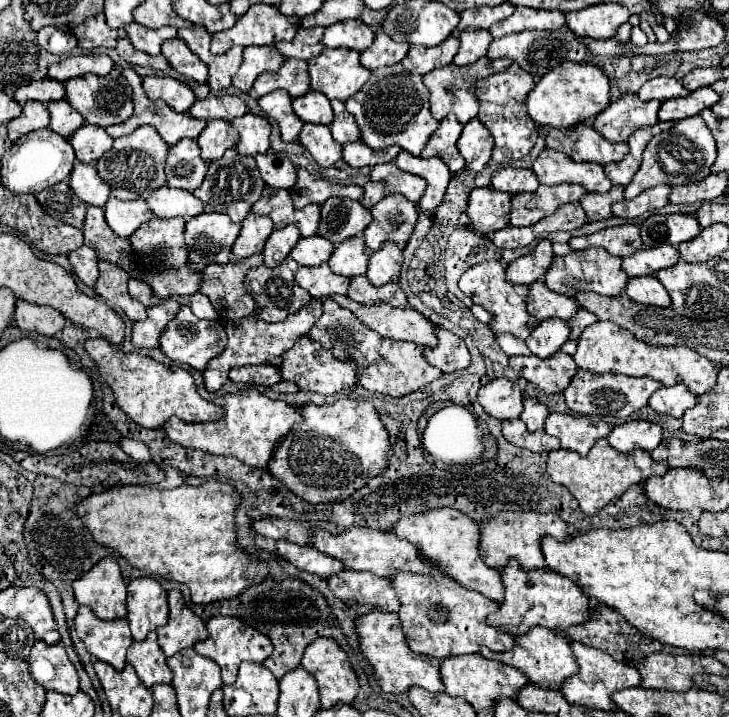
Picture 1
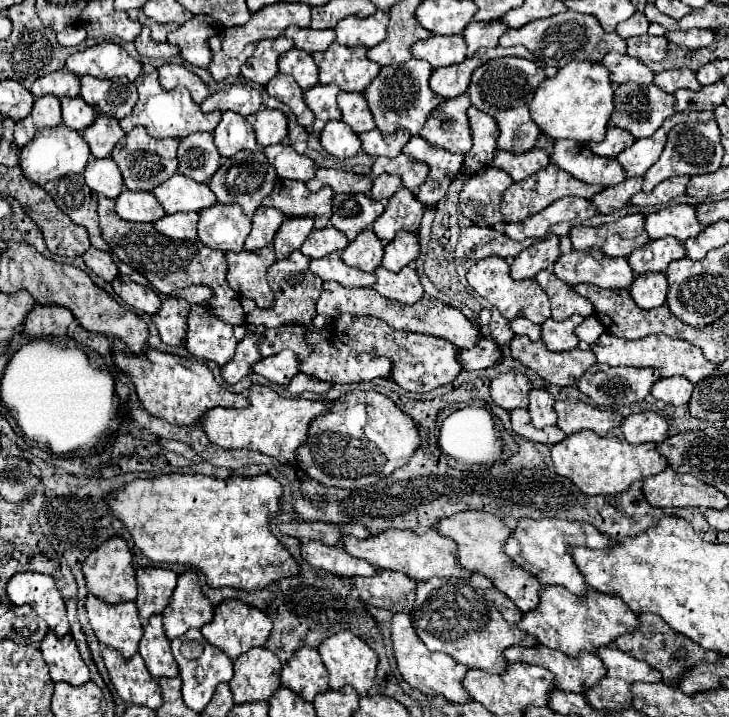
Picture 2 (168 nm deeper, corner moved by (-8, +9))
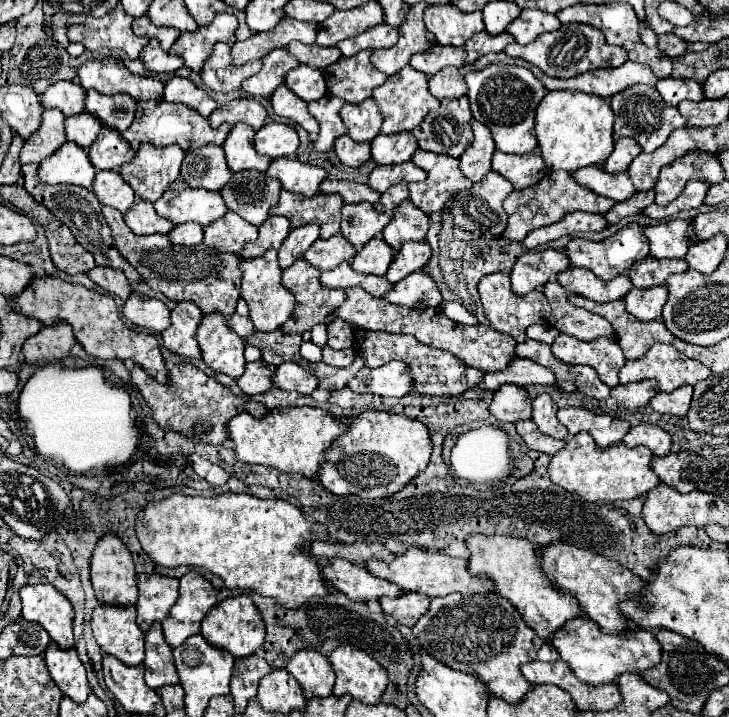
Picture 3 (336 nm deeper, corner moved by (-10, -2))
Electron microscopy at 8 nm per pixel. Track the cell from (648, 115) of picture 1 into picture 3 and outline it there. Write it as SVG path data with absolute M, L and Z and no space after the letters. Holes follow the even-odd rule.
M635 84L629 86L625 92L619 92L615 98L611 98L611 108L615 112L615 138L629 136L639 142L643 152L655 152L661 144L665 144L675 128L685 126L685 118L677 112L677 108L663 104L659 92L643 84Z

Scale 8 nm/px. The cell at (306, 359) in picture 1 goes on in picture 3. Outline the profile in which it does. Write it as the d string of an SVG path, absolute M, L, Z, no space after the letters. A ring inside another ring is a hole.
M389 362L375 370L363 368L355 378L349 380L347 388L359 394L405 396L411 392L411 376L403 362Z

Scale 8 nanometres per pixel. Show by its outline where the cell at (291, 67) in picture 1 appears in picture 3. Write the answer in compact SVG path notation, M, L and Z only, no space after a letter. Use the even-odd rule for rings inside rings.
M297 66L295 70L291 70L285 78L285 84L299 94L305 102L311 100L319 100L323 94L327 94L327 86L323 80L321 70L315 70L311 66Z

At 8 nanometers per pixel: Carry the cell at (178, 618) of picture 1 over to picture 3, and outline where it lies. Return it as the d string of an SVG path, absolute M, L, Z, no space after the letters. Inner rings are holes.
M187 572L181 578L179 598L163 620L163 634L171 648L181 646L189 636L199 634L201 620L217 604L213 586L197 572Z

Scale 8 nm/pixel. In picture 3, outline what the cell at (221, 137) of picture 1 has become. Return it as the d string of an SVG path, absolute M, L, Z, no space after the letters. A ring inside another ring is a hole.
M235 124L223 144L227 164L231 172L241 172L241 170L267 170L271 158L259 156L253 148L253 136L255 130L249 128L247 124Z

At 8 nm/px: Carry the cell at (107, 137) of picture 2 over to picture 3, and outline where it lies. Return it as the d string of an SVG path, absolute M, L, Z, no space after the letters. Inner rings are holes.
M103 126L97 140L89 146L89 160L97 170L119 170L121 164L131 162L135 150L113 128Z

